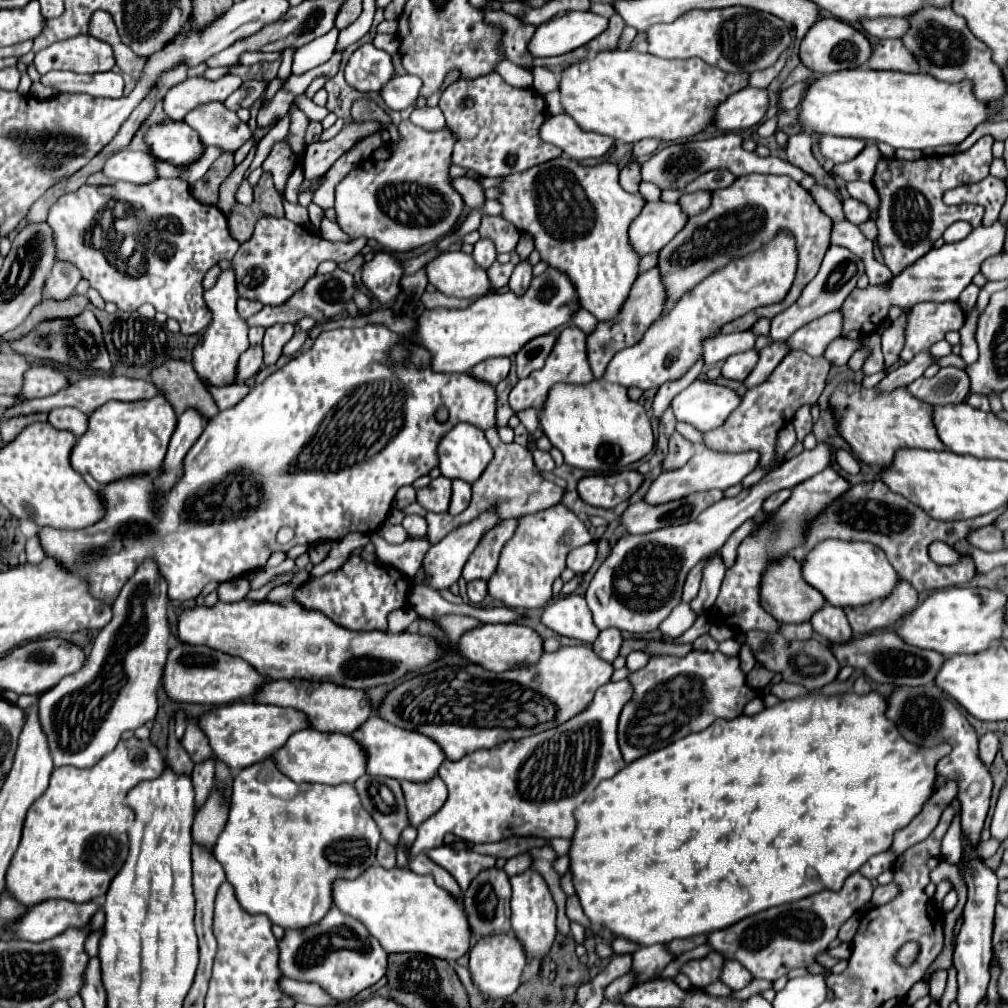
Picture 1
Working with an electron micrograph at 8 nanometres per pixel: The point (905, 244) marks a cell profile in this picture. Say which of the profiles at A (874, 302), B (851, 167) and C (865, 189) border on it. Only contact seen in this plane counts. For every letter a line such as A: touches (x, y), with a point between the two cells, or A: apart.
A: touches (913, 262)
B: touches (875, 168)
C: touches (877, 197)

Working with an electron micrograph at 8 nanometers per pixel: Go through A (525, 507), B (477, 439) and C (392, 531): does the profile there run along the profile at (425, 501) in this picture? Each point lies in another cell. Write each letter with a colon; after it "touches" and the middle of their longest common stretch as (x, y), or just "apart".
A: touches (437, 512)
B: touches (447, 477)
C: apart

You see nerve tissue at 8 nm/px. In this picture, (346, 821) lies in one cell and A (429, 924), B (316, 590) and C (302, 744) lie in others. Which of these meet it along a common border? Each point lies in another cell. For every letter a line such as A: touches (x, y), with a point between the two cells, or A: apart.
A: touches (347, 878)
B: apart
C: touches (307, 781)

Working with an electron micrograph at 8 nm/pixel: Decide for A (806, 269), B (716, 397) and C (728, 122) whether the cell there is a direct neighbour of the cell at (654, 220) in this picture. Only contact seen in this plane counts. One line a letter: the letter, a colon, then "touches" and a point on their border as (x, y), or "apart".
A: touches (674, 235)
B: apart
C: apart

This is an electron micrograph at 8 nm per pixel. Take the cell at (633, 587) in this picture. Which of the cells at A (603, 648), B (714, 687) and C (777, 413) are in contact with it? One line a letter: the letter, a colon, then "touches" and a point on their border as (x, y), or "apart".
A: touches (611, 627)
B: apart
C: touches (777, 467)

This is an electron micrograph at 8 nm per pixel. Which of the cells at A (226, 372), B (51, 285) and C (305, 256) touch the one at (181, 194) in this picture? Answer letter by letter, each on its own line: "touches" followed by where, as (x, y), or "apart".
A: touches (209, 309)
B: touches (73, 265)
C: touches (236, 251)

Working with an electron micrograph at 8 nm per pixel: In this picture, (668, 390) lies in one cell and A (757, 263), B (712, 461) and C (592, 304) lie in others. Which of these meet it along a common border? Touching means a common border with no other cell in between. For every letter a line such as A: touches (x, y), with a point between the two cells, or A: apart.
A: touches (683, 373)
B: apart
C: apart

